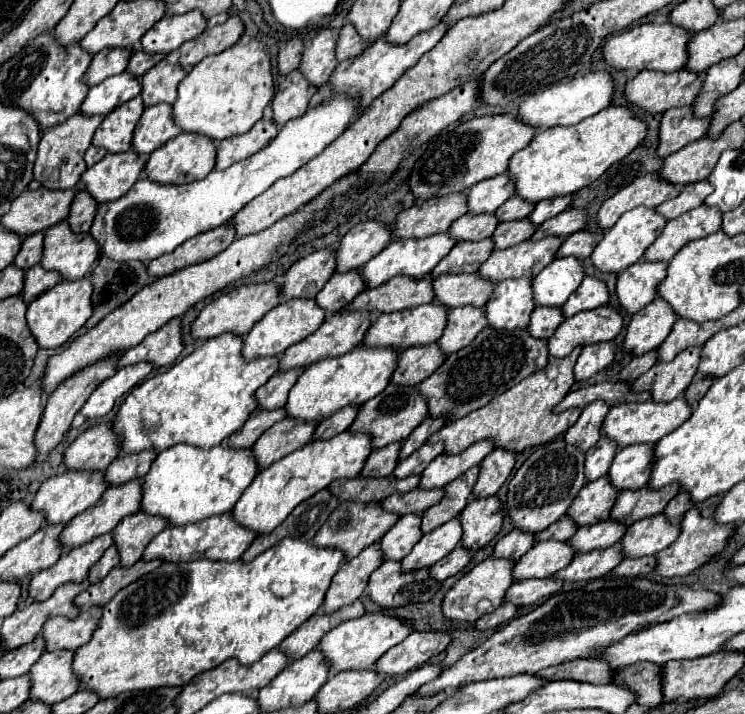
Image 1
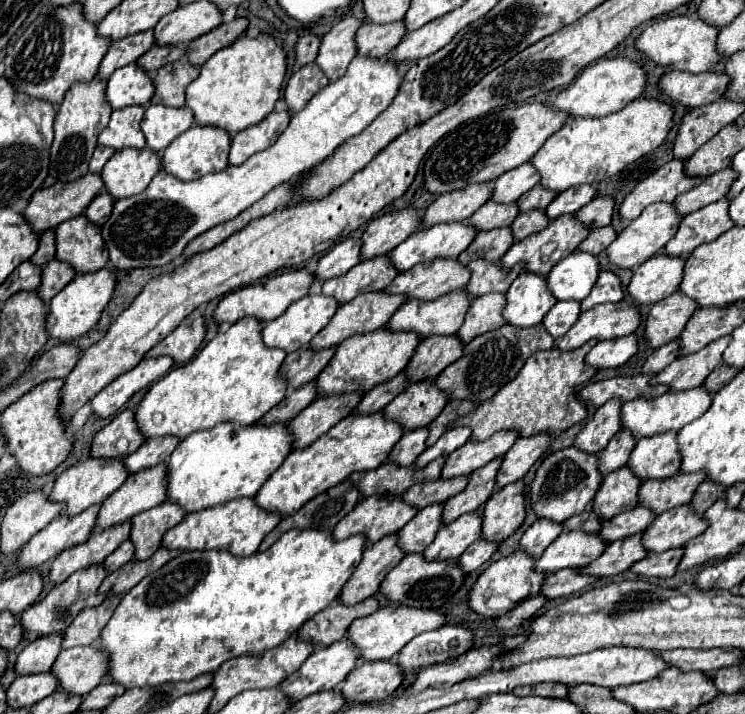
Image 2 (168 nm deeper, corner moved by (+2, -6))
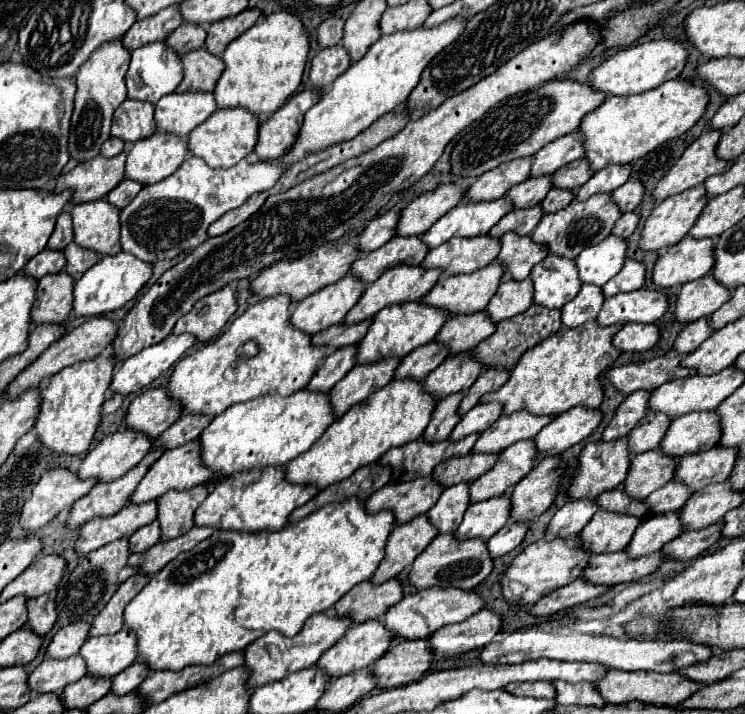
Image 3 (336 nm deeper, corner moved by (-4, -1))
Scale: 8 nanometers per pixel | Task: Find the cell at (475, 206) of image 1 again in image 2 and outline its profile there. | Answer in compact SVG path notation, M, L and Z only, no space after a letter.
M526 162L526 164L518 166L518 168L508 170L500 178L496 178L492 200L502 202L502 204L514 202L514 200L520 198L520 194L528 192L538 182L540 182L540 174L536 172L536 168L530 162Z

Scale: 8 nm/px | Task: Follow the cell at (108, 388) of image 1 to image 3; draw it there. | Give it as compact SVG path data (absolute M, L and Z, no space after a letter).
M186 333L178 337L170 335L154 347L142 349L138 355L128 357L118 365L110 383L110 391L126 397L148 387L154 379L168 371L192 345L194 337Z

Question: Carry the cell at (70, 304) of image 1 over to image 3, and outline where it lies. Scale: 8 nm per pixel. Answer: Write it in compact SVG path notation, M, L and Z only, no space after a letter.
M120 251L114 257L102 257L94 267L90 267L80 281L74 285L74 305L72 311L76 317L96 317L108 311L116 311L126 305L150 279L150 265L138 257Z

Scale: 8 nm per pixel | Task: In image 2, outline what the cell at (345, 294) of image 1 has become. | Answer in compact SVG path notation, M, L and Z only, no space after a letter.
M378 256L360 262L358 266L350 268L350 272L330 278L324 282L322 292L328 296L334 296L340 304L346 304L348 300L356 298L360 292L372 292L386 288L394 278L398 276L398 270L390 264L390 256Z

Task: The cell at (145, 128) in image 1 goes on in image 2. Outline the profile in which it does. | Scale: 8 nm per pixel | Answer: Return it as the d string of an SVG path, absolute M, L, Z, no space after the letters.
M152 104L146 108L142 120L142 132L146 136L146 144L162 152L170 146L170 142L186 132L194 124L194 116L190 108L172 108L164 104Z

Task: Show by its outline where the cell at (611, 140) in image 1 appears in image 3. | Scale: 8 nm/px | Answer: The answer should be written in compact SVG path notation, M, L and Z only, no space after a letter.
M682 79L666 81L662 87L630 97L606 97L606 101L582 119L576 133L582 137L584 159L590 171L600 171L606 165L632 163L658 145L686 133L704 113L708 95L702 87Z

